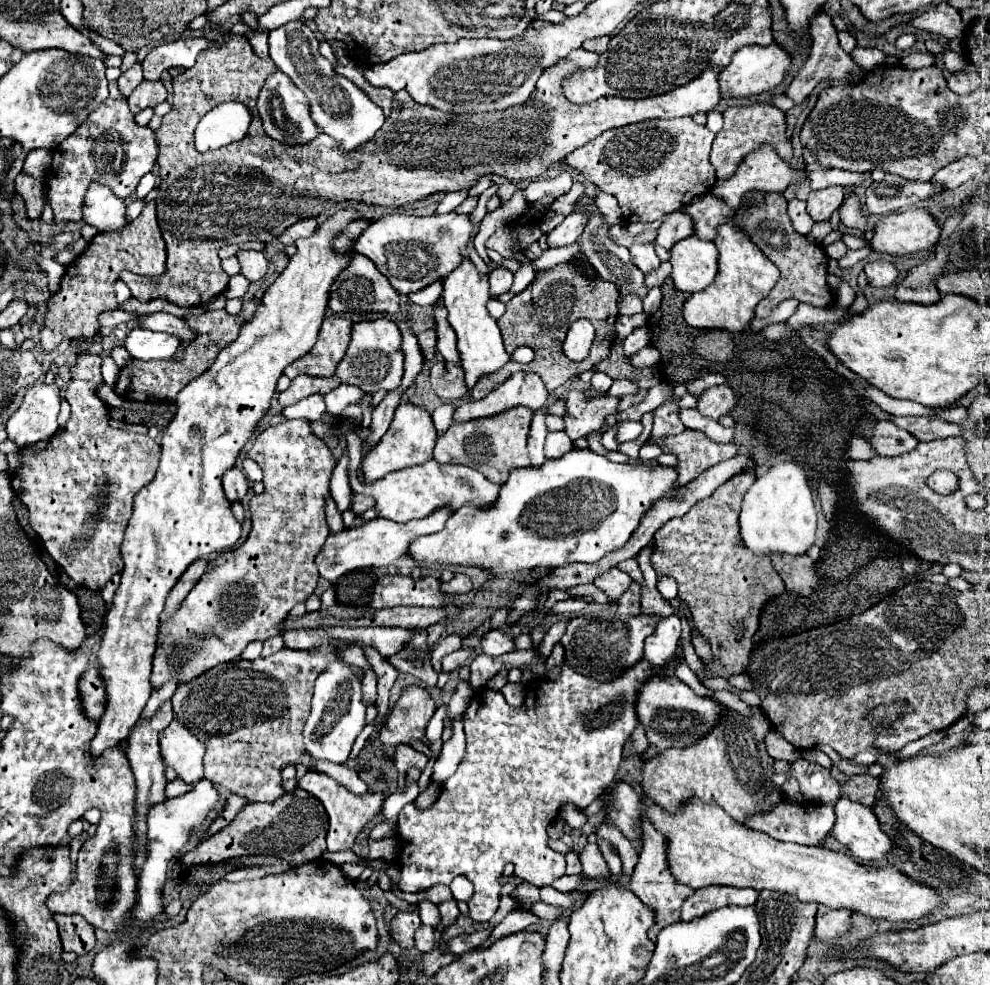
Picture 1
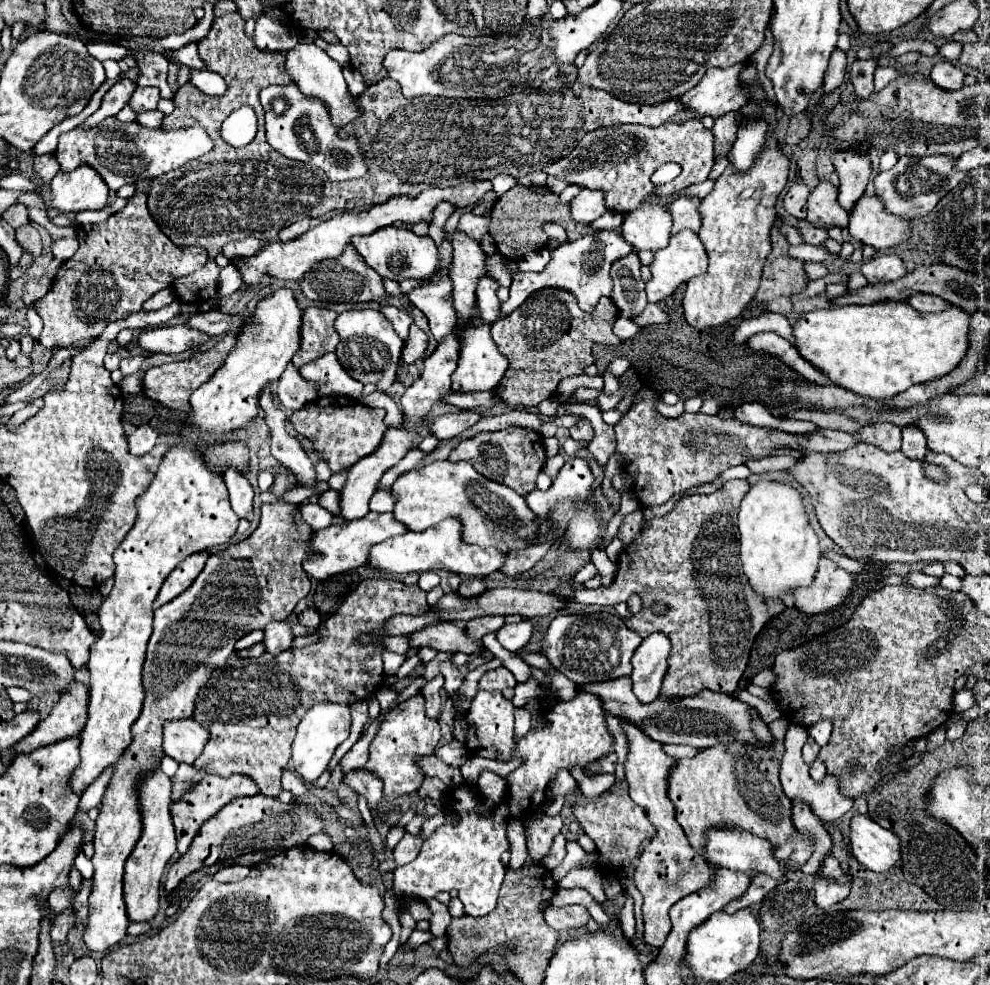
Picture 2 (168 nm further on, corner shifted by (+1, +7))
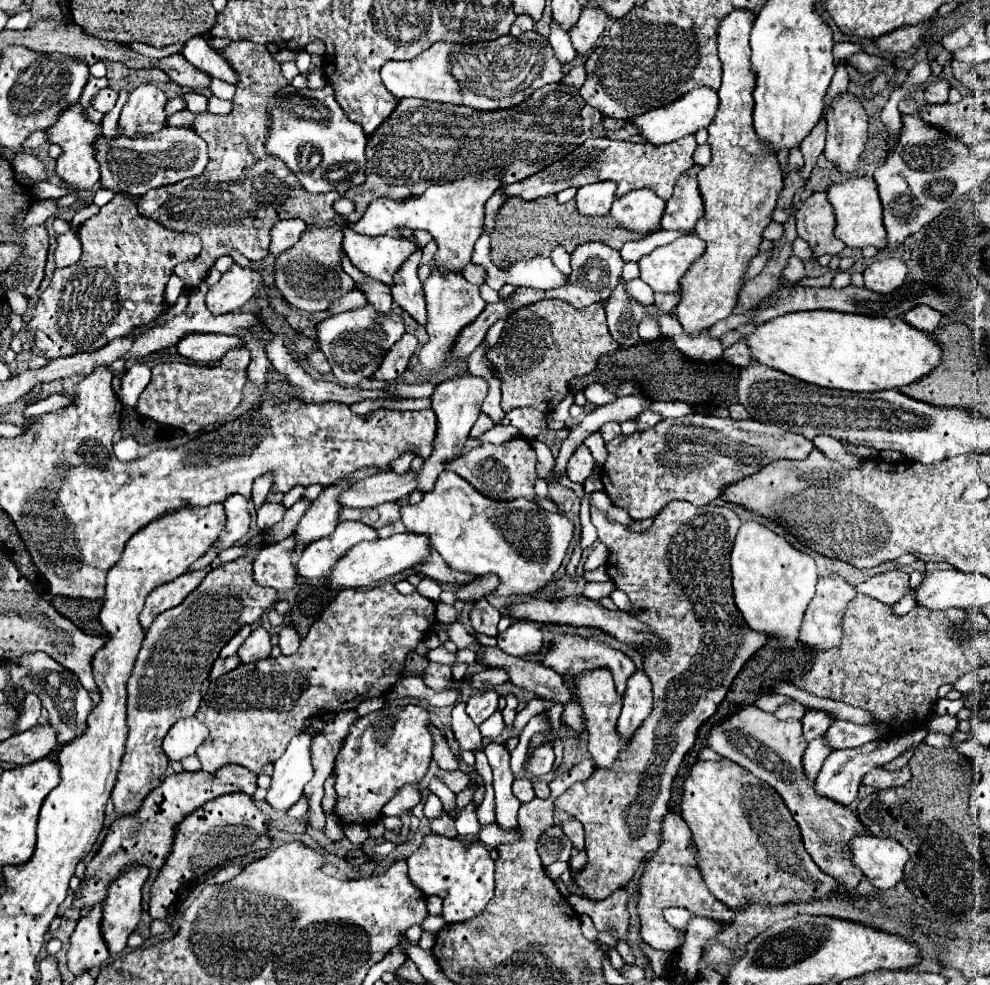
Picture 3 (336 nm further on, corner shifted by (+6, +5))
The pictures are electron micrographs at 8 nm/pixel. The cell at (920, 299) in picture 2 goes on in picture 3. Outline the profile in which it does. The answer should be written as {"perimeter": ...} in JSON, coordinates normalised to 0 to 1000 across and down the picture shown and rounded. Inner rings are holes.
{"perimeter":[[[926,310],[912,320],[912,326],[922,330],[928,336],[944,336],[948,330],[948,324],[951,324],[951,318],[934,310]]]}

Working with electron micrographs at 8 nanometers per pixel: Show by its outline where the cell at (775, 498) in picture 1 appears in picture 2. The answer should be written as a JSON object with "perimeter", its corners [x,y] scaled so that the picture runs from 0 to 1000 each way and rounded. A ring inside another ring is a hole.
{"perimeter":[[[766,488],[752,503],[745,519],[747,568],[754,586],[764,602],[788,606],[796,616],[802,614],[798,600],[818,594],[826,578],[826,545],[816,529],[814,513],[804,494],[790,488]]]}

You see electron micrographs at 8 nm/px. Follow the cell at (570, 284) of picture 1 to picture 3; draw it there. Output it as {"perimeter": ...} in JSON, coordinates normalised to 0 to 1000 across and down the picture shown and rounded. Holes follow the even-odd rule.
{"perimeter":[[[551,304],[522,314],[512,324],[504,348],[492,356],[492,364],[500,371],[506,385],[508,417],[538,413],[542,409],[557,409],[559,417],[559,413],[571,405],[573,389],[579,383],[597,379],[603,364],[623,352],[615,340],[607,308],[583,314],[573,306]]]}

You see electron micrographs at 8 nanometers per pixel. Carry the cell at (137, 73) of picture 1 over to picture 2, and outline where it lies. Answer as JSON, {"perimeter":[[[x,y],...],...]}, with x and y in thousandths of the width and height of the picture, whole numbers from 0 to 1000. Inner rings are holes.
{"perimeter":[[[125,78],[125,80],[119,80],[119,82],[113,86],[113,90],[105,96],[101,111],[99,111],[95,117],[91,117],[91,119],[85,123],[85,127],[87,127],[87,129],[89,129],[89,127],[95,129],[95,127],[99,127],[103,121],[107,121],[107,119],[111,119],[111,117],[117,117],[117,115],[131,103],[135,90],[137,90],[137,84],[135,84],[133,80],[127,80],[127,78]]]}

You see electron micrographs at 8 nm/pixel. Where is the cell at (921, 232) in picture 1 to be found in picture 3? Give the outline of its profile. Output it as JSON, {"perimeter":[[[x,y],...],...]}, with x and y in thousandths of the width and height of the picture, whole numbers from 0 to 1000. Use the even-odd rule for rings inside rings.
{"perimeter":[[[858,180],[854,184],[841,186],[835,192],[835,200],[837,206],[841,208],[841,216],[845,222],[843,228],[845,243],[849,243],[856,251],[866,251],[866,253],[872,253],[876,249],[892,253],[896,249],[896,237],[890,220],[890,204],[886,198],[886,188],[880,180]]]}

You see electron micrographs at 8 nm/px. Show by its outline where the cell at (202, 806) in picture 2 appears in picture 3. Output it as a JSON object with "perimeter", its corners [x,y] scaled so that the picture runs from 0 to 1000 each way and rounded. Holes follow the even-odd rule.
{"perimeter":[[[225,777],[219,785],[185,783],[185,785],[169,787],[165,791],[165,795],[159,801],[155,801],[155,805],[151,805],[151,809],[146,809],[146,815],[142,815],[142,821],[138,821],[138,825],[134,825],[134,829],[118,829],[114,834],[100,866],[92,872],[92,876],[86,884],[86,892],[80,898],[82,909],[76,911],[74,921],[76,923],[82,923],[84,919],[92,921],[98,915],[102,915],[102,911],[108,909],[110,898],[130,878],[146,878],[151,882],[165,880],[167,870],[173,864],[177,840],[181,838],[181,834],[185,829],[189,829],[199,819],[203,819],[205,815],[209,815],[225,805],[245,803],[249,807],[256,807],[260,801],[258,791],[260,791],[260,787],[252,785],[243,777]]]}

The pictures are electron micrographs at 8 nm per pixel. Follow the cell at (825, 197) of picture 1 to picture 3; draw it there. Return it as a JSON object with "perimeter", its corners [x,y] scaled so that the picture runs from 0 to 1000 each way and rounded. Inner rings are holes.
{"perimeter":[[[821,196],[803,216],[805,237],[821,253],[821,263],[829,259],[847,259],[854,247],[841,239],[843,218],[833,196]]]}

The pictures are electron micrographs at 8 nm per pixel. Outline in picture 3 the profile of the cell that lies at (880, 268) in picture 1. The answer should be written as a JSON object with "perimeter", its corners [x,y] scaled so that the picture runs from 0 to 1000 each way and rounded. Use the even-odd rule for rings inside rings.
{"perimeter":[[[890,263],[878,269],[872,275],[872,281],[874,281],[876,293],[896,299],[896,297],[906,295],[914,287],[916,269],[912,263]]]}

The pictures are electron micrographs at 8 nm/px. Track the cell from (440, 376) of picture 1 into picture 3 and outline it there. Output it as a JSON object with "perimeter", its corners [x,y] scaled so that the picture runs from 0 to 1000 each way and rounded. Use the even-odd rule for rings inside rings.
{"perimeter":[[[486,418],[480,431],[476,436],[476,444],[478,444],[478,446],[484,446],[484,444],[486,444],[488,440],[492,440],[496,434],[498,434],[498,427],[496,427],[490,419]]]}

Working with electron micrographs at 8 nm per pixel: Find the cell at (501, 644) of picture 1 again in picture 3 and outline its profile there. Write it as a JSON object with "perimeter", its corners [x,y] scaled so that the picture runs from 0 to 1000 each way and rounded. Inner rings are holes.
{"perimeter":[[[518,630],[510,643],[502,645],[502,655],[512,665],[530,667],[534,663],[546,661],[548,643],[536,630]]]}

